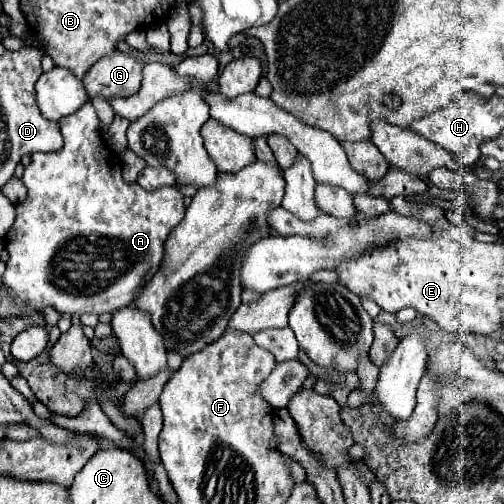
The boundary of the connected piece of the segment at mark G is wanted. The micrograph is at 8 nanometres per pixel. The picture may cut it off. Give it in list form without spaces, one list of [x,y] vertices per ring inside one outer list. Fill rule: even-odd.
[[[114,50],[96,62],[82,82],[90,98],[104,96],[110,100],[112,96],[132,96],[140,90],[142,68],[144,62],[134,54]]]

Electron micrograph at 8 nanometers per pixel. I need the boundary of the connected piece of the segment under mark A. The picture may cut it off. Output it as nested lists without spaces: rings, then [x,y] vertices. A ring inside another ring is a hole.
[[[90,102],[84,106],[58,120],[64,146],[56,152],[34,152],[32,162],[24,168],[22,182],[28,188],[28,196],[16,204],[16,220],[6,234],[10,258],[2,276],[2,286],[16,302],[26,306],[22,316],[44,312],[46,306],[62,316],[100,316],[128,306],[140,294],[140,288],[158,272],[164,242],[186,212],[184,196],[174,186],[148,192],[138,184],[126,184],[122,180],[120,158],[106,148],[94,106]]]

